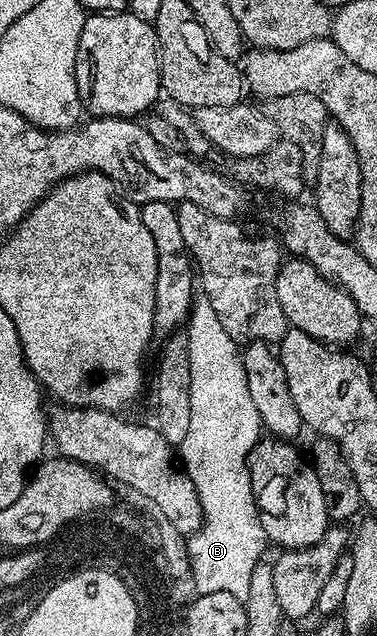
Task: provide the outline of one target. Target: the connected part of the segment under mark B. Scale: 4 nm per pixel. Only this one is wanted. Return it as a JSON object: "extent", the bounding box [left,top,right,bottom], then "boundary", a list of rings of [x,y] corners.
{"extent":[180,289,268,601],"boundary":[[[201,289],[194,292],[194,303],[190,306],[190,318],[184,324],[184,334],[188,337],[188,365],[192,377],[192,389],[190,390],[192,393],[192,418],[188,421],[188,433],[184,436],[180,448],[180,463],[188,473],[192,485],[196,485],[196,493],[200,497],[200,505],[202,506],[202,527],[195,535],[189,536],[187,542],[187,553],[190,560],[189,577],[194,580],[194,590],[199,595],[204,593],[232,593],[232,597],[244,601],[248,597],[248,584],[250,584],[252,578],[252,569],[256,569],[256,565],[263,558],[262,550],[268,547],[268,540],[258,516],[258,506],[254,500],[254,490],[250,484],[250,465],[248,462],[252,449],[258,444],[264,428],[260,421],[260,413],[256,413],[256,405],[252,402],[252,397],[248,393],[248,379],[244,373],[239,344],[225,331],[216,309],[212,309],[212,301],[208,301],[208,297]]]}

